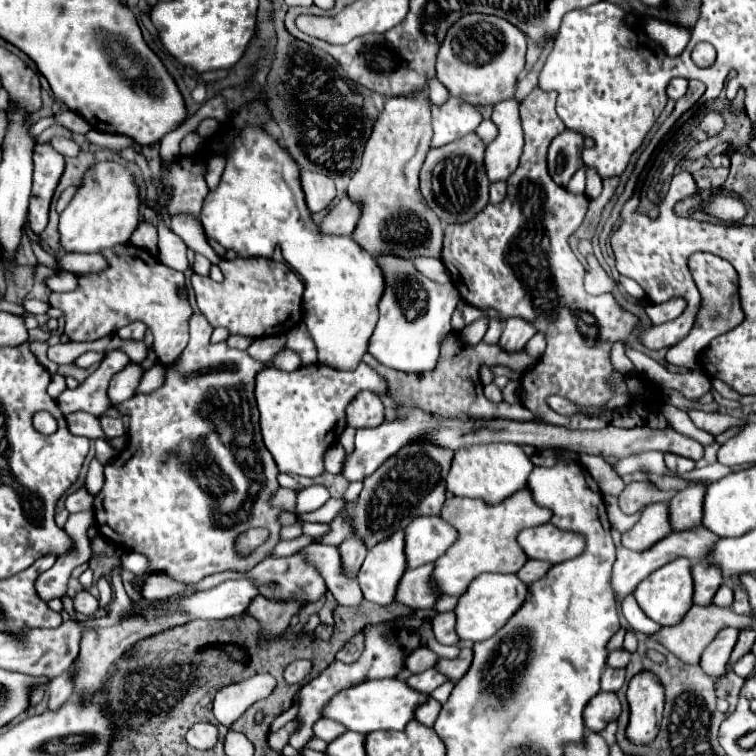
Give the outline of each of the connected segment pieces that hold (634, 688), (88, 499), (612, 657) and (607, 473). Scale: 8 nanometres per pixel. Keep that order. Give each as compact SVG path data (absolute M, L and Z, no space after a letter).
M641 671L629 681L627 701L631 707L631 719L627 725L627 737L633 743L649 743L657 735L663 705L665 687L653 671Z
M79 489L79 491L71 493L71 495L65 499L65 507L67 507L69 513L93 509L93 497L91 497L85 489Z
M615 649L607 657L607 665L609 667L627 667L629 659L631 659L631 653L627 649Z
M580 453L580 463L589 471L589 474L597 483L603 494L619 496L625 484L623 480L612 470L609 464L600 456Z

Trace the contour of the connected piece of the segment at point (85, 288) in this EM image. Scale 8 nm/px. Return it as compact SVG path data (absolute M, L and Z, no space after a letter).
M129 241L123 245L115 245L111 249L103 249L101 255L107 259L105 271L79 275L79 287L75 291L51 293L51 297L49 297L51 307L59 307L65 313L65 321L67 321L65 335L71 341L95 341L95 339L101 339L105 335L113 335L117 329L129 325L131 321L143 321L155 335L155 353L157 353L159 363L175 361L189 341L187 321L189 321L189 315L193 313L189 301L177 297L177 287L185 283L183 273L163 265L153 255L151 255L151 259L147 259L147 251L141 247L133 247Z

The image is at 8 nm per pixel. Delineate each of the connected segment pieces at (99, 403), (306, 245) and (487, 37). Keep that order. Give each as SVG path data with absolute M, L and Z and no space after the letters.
M111 351L105 355L97 371L93 371L79 387L65 389L61 397L57 399L59 409L63 415L71 415L77 411L91 413L95 417L101 417L111 405L109 397L105 397L105 389L111 381L111 377L121 371L129 363L129 357L121 351Z
M243 125L241 133L233 137L233 141L229 143L229 149L227 149L227 165L225 165L225 171L223 171L223 177L221 177L221 183L215 190L210 190L210 199L208 198L203 203L203 209L201 209L201 223L203 223L203 229L205 229L205 235L207 235L207 241L209 245L215 249L215 253L221 257L221 259L237 259L237 257L271 257L275 247L279 245L281 251L283 251L283 257L285 261L301 275L301 279L305 281L305 293L303 293L303 323L307 325L307 331L317 347L317 353L319 353L319 363L323 365L329 365L333 369L355 369L361 361L361 357L367 353L367 343L369 343L369 337L375 329L375 323L377 323L377 301L381 299L381 293L385 289L385 281L381 279L381 269L377 265L377 261L363 249L359 247L351 237L337 237L337 235L321 235L319 233L319 227L311 221L311 213L305 205L305 199L303 199L303 191L301 191L301 175L299 175L299 167L297 163L293 161L293 157L259 125Z
M471 13L471 15L463 15L447 31L445 41L441 43L439 53L437 53L435 73L437 73L437 79L447 87L451 95L461 97L473 105L495 105L503 99L513 99L513 93L517 87L517 75L525 67L526 51L527 37L517 27L493 15L473 15Z

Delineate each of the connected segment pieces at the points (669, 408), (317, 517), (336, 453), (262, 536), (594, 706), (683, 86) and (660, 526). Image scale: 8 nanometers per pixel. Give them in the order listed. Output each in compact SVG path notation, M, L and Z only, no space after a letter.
M665 404L662 409L662 414L667 419L668 423L673 425L673 429L677 429L679 433L697 439L701 445L709 445L709 443L713 443L713 435L709 435L709 433L697 429L697 427L691 423L691 419L687 412L681 411L672 405Z
M327 501L321 509L313 511L313 513L305 513L303 521L313 521L313 523L331 523L339 513L343 513L347 509L347 505L343 501Z
M335 443L327 453L325 453L325 469L333 475L341 475L345 463L345 449L341 443Z
M257 527L257 529L247 529L245 533L241 533L235 541L235 551L237 551L237 555L241 555L241 557L247 557L247 555L251 555L259 545L263 545L265 541L269 539L269 531L267 529L263 529L263 527Z
M601 691L585 707L583 719L589 731L603 731L609 721L617 721L621 715L621 703L615 693Z
M673 79L667 87L667 95L669 99L681 99L687 91L687 79Z
M653 503L643 509L641 519L635 523L631 531L621 537L621 543L627 549L647 549L667 537L673 531L669 523L669 505L667 503Z

